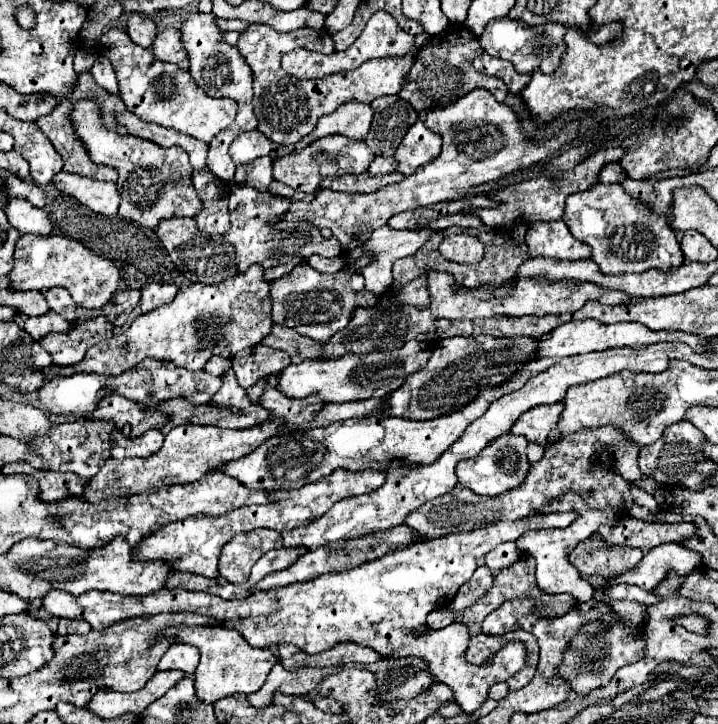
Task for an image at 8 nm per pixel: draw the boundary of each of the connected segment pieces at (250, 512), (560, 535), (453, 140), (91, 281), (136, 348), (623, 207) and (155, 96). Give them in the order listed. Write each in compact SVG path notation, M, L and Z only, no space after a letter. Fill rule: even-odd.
M336 470L334 474L326 476L320 482L304 484L300 490L272 492L272 500L262 506L242 506L232 512L226 512L222 516L192 516L186 520L176 520L174 524L162 526L158 532L146 536L140 546L134 548L134 560L150 562L150 560L162 560L166 564L172 564L174 570L190 572L206 578L218 578L218 558L220 550L232 536L240 532L250 532L256 528L274 528L278 532L282 530L294 530L300 526L308 526L312 520L326 514L336 502L360 496L376 490L380 484L384 484L384 472L376 470L362 470L362 472L346 472Z
M566 490L562 494L560 500L552 500L550 504L546 504L544 508L536 510L536 514L550 514L550 512L576 512L578 518L564 530L540 530L540 532L526 532L524 536L520 536L518 544L520 544L520 550L524 554L530 554L536 558L536 582L538 586L544 590L544 592L568 592L572 594L578 602L584 602L588 598L592 598L594 594L594 588L580 578L580 574L576 572L576 568L568 562L568 554L572 552L572 548L576 548L576 544L580 540L586 540L590 538L598 526L602 524L608 524L608 526L616 526L620 518L628 516L626 510L622 508L600 508L600 510L592 510L588 508L588 504L584 502L584 498L578 494L578 492L572 492L572 490Z
M472 90L468 92L466 96L462 96L460 100L456 100L456 104L448 104L448 108L432 108L424 114L424 124L432 130L432 132L438 132L442 136L442 154L420 166L416 170L416 174L412 176L406 176L400 184L390 184L390 186L384 186L380 188L378 192L374 194L348 194L348 192L332 192L332 190L320 190L316 200L314 202L304 202L304 200L298 200L292 204L290 212L280 220L276 222L274 226L276 228L294 228L296 224L300 222L312 222L314 226L318 228L330 228L334 238L342 244L342 250L344 252L350 252L354 250L356 246L364 244L368 240L368 236L384 226L394 214L400 214L400 212L406 212L406 210L416 210L416 208L422 208L422 206L428 206L428 204L436 204L436 202L450 202L450 200L456 200L456 198L464 198L466 194L470 194L470 190L474 192L478 186L482 184L488 184L488 182L494 182L494 180L500 180L504 178L506 174L510 172L516 172L516 170L522 170L522 168L528 168L532 164L538 164L540 160L548 158L550 154L554 154L556 150L560 150L560 146L568 140L568 138L574 138L576 132L578 132L578 124L570 122L564 126L564 130L548 140L526 140L522 136L522 128L520 128L520 122L516 120L516 114L506 106L506 104L500 104L488 90Z
M24 234L14 252L14 268L10 272L10 288L16 290L40 290L62 286L70 292L74 302L82 308L102 308L118 290L120 270L112 260L96 256L80 242L66 236L32 236Z
M258 264L248 268L248 272L220 284L184 286L178 290L176 298L170 304L138 316L126 332L88 348L82 362L74 366L44 368L44 380L76 372L118 376L120 372L136 368L136 364L140 364L144 358L174 362L176 366L190 372L200 372L212 356L232 358L236 356L236 352L252 348L266 338L272 328L268 288L270 282L264 280L264 268ZM210 340L214 342L210 344Z
M596 184L586 192L572 194L566 200L562 220L574 238L592 248L592 260L604 274L640 274L650 268L668 272L684 264L680 244L666 218L652 212L648 204L632 198L620 184Z
M110 28L98 42L98 52L112 60L120 98L126 108L134 112L144 122L154 122L166 128L178 128L178 132L188 134L196 140L210 142L220 130L228 128L236 116L236 102L230 98L210 98L192 76L176 68L176 64L166 64L156 60L150 50L134 44L126 32Z

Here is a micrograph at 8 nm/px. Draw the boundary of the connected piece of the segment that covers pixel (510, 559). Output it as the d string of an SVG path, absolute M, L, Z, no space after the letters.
M506 542L506 544L500 544L498 548L494 548L488 556L486 556L486 566L494 572L502 570L502 568L508 568L514 564L514 560L518 560L522 556L522 552L516 548L514 542Z

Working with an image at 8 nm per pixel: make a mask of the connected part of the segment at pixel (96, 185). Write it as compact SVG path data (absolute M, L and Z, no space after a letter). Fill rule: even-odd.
M60 170L52 178L52 182L58 192L76 198L80 204L88 206L96 214L104 214L104 216L118 214L120 194L118 194L114 182L98 182L92 178L68 174L64 170Z

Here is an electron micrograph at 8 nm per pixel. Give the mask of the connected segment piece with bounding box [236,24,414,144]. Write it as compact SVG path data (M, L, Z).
M250 24L240 34L236 48L244 56L250 70L254 72L252 104L254 104L254 114L258 118L258 130L276 144L300 142L304 136L308 136L316 128L316 122L320 116L334 112L340 104L348 100L360 100L364 104L370 104L372 100L380 96L398 94L414 64L414 52L410 52L410 56L368 60L366 64L362 64L360 68L352 72L340 72L340 74L324 76L320 80L298 80L294 76L288 76L280 66L280 58L292 48L318 50L322 54L334 52L330 34L326 30L314 30L314 28L276 32L272 30L272 26L266 26L266 24Z

